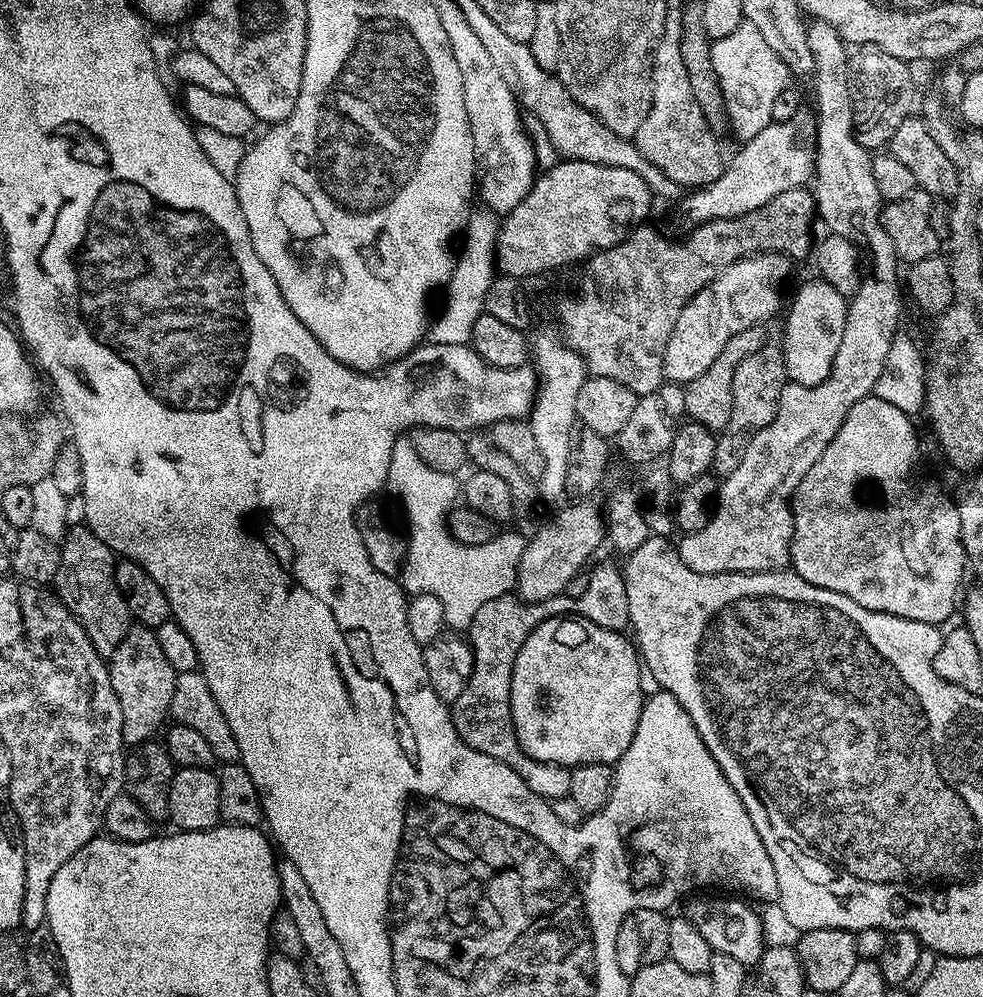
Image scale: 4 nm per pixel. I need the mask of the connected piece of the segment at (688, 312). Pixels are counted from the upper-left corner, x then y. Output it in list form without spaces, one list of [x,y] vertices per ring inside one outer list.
[[[758,252],[749,254],[740,260],[735,260],[730,266],[726,266],[716,275],[715,280],[711,280],[706,287],[678,314],[678,322],[674,322],[674,330],[670,334],[670,342],[666,342],[664,356],[660,359],[662,376],[665,381],[678,385],[689,384],[698,374],[705,372],[722,354],[722,349],[726,347],[726,342],[734,338],[734,334],[742,330],[750,330],[750,326],[755,324],[764,324],[780,308],[780,291],[784,288],[784,279],[788,276],[788,271],[794,267],[793,261],[780,252]]]

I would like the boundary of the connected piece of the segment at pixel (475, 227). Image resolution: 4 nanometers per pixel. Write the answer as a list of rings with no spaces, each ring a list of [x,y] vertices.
[[[483,206],[473,207],[468,213],[468,223],[464,225],[462,241],[464,245],[459,245],[458,255],[455,257],[452,266],[452,276],[446,285],[448,297],[444,300],[444,309],[440,312],[440,317],[433,319],[430,324],[431,343],[441,344],[442,346],[458,346],[459,344],[471,345],[472,335],[474,334],[474,322],[478,322],[480,316],[485,315],[484,299],[490,290],[493,280],[498,275],[496,267],[496,239],[500,233],[501,217],[491,209]]]

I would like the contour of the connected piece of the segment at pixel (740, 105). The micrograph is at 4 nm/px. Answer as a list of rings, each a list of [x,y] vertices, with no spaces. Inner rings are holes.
[[[747,22],[734,30],[734,34],[726,34],[726,38],[712,41],[712,57],[714,71],[722,86],[731,131],[736,131],[737,141],[740,142],[754,138],[754,134],[766,130],[766,126],[773,123],[774,102],[790,84],[788,67],[782,58],[778,58],[778,54],[774,54],[774,50],[770,50],[770,46],[766,46],[762,34],[758,34],[758,30]]]

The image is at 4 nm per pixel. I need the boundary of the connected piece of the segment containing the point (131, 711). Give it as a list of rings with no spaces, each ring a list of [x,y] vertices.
[[[143,626],[129,627],[126,638],[118,642],[118,650],[114,650],[107,665],[114,694],[118,694],[118,702],[122,706],[122,738],[125,745],[149,743],[155,737],[152,735],[161,731],[160,723],[169,719],[177,674],[174,666],[166,662],[155,631]]]

